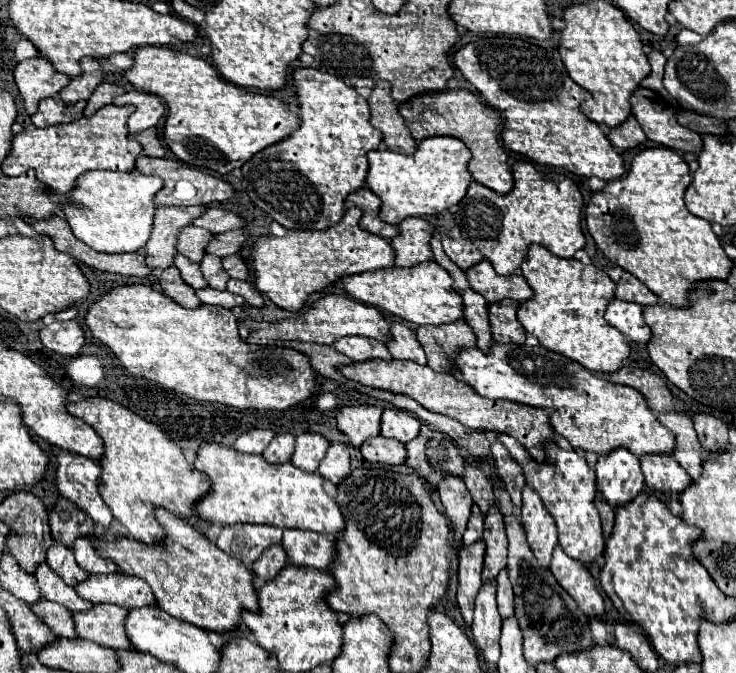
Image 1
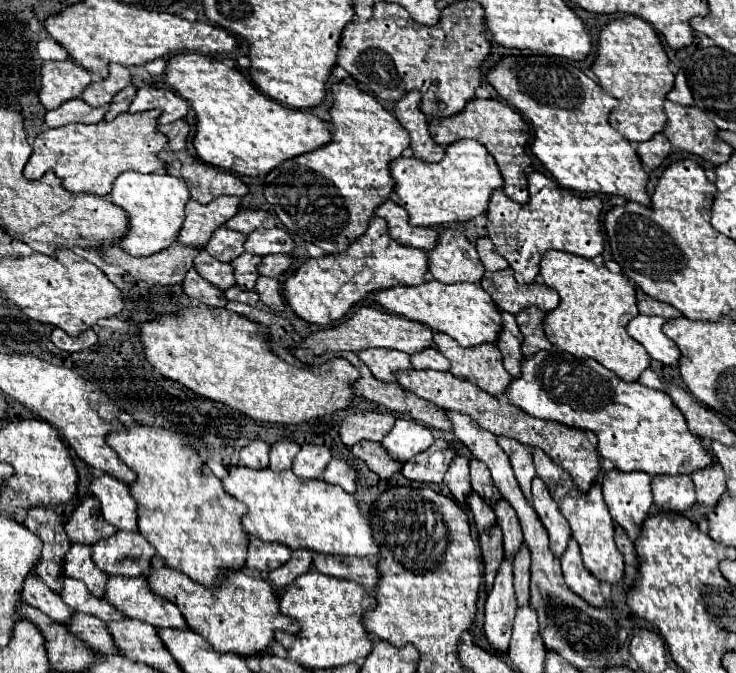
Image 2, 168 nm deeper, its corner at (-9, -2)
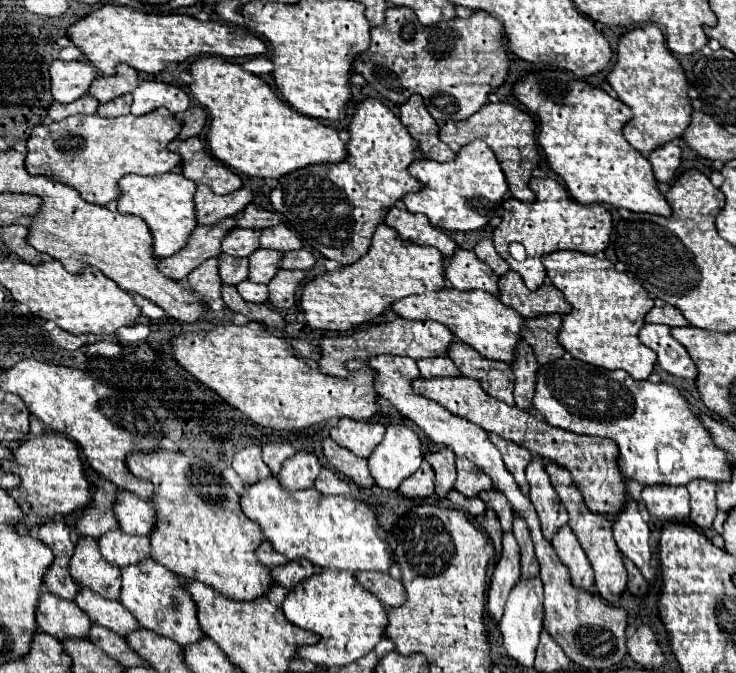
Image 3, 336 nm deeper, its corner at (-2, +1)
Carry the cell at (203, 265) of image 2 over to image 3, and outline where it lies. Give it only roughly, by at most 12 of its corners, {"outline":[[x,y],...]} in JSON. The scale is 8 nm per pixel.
{"outline":[[225,253],[219,259],[221,283],[247,279],[247,259]]}

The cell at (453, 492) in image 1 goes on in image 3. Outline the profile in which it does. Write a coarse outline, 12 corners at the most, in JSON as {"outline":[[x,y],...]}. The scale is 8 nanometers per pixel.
{"outline":[[451,449],[425,453],[435,471],[435,493],[445,497],[457,479]]}

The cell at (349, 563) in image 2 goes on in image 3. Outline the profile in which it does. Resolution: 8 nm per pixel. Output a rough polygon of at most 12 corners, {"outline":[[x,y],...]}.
{"outline":[[357,571],[357,581],[385,607],[405,601],[403,585],[389,573]]}

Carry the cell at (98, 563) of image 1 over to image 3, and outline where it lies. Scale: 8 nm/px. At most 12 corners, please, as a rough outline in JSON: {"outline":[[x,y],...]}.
{"outline":[[105,533],[99,553],[115,567],[149,557],[149,537]]}

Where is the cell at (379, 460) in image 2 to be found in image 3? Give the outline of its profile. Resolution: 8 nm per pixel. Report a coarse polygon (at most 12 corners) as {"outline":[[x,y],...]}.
{"outline":[[329,437],[323,453],[359,487],[373,487],[367,459],[345,451]]}

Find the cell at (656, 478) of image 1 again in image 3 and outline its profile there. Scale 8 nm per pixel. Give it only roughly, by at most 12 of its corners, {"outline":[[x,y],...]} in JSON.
{"outline":[[643,487],[647,511],[657,519],[685,521],[685,487]]}

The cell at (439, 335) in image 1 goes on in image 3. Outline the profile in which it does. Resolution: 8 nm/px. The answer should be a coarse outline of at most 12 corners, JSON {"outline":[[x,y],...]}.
{"outline":[[467,343],[447,355],[463,377],[495,399],[513,405],[513,371]]}

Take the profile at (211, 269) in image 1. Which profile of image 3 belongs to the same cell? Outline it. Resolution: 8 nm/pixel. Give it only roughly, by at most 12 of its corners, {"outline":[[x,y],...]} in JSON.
{"outline":[[259,249],[249,255],[249,281],[269,283],[283,253]]}

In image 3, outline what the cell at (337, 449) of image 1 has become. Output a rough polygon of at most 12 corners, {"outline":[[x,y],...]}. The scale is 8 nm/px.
{"outline":[[327,467],[315,479],[323,495],[349,495],[347,481]]}

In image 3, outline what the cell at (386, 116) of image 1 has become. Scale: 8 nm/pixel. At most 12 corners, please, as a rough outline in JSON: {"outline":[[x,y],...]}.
{"outline":[[421,95],[399,107],[399,119],[423,157],[451,161],[455,151],[439,141]]}

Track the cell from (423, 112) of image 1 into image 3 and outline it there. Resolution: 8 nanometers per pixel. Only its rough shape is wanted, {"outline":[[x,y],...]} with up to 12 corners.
{"outline":[[487,103],[465,121],[441,125],[455,147],[483,139],[511,195],[535,201],[535,121],[509,103]]}

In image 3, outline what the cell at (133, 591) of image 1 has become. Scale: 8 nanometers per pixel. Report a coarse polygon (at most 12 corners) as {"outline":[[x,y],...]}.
{"outline":[[167,567],[121,569],[119,603],[179,645],[203,637],[197,609]]}

